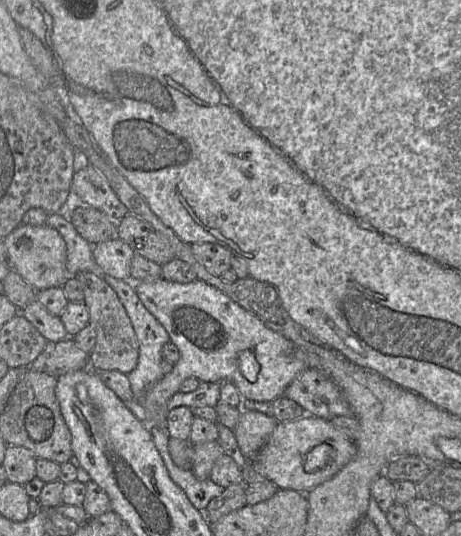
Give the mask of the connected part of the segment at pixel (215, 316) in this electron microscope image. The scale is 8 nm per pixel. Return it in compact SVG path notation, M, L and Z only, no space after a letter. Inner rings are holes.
M159 278L156 280L151 281L139 281L139 282L133 282L135 286L135 291L144 304L144 306L147 308L147 310L154 315L154 317L163 325L163 327L167 330L170 342L172 342L174 345L177 346L180 353L179 360L174 363L173 369L167 373L164 374L163 377L151 385L145 396L142 400L142 405L146 412L146 423L149 426L165 426L167 414L169 411L168 403L172 396L180 391L181 383L189 377L195 377L200 382L213 382L213 383L223 383L226 381L229 381L233 383L236 388L238 389L241 397L243 399L247 400L253 400L253 401L259 401L259 402L272 402L274 399L283 396L286 388L293 382L294 379L296 379L305 369L308 367L308 355L300 350L291 340L287 339L280 333L273 331L272 329L268 328L259 318L242 308L240 305L238 305L236 302L234 302L230 297L225 295L223 292L221 292L216 287L213 287L209 284L207 284L205 281L196 279L189 283L179 283L174 281L169 281L164 278Z

